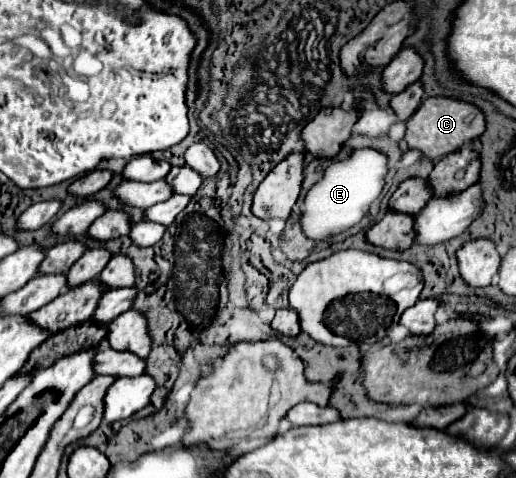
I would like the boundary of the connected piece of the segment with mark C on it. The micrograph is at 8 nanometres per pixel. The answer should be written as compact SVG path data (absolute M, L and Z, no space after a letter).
M427 97L415 115L409 119L405 141L411 149L421 149L425 157L435 159L447 153L453 153L467 145L471 139L479 137L485 131L485 113L473 105L453 97Z

